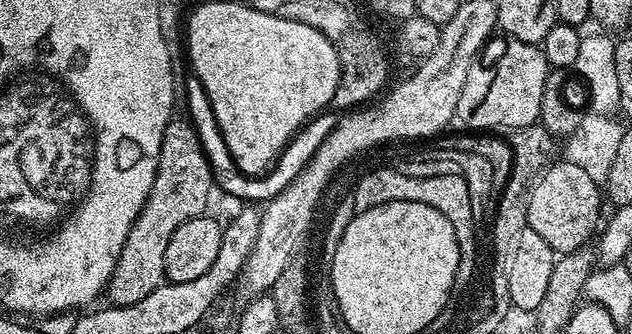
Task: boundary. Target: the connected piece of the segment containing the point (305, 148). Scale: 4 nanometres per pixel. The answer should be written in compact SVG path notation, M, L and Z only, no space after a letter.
M187 76L186 81L186 105L190 108L189 120L195 129L198 130L198 138L206 157L210 161L210 167L215 180L222 188L222 191L229 193L231 197L241 198L246 203L265 203L272 197L278 196L291 181L295 180L305 170L306 164L312 159L317 148L320 147L325 137L334 130L336 117L333 112L323 111L310 118L297 133L291 137L285 149L278 155L272 168L265 175L247 175L238 170L238 165L230 157L228 147L224 143L222 134L218 131L218 124L214 118L214 112L210 106L208 95L196 76Z

